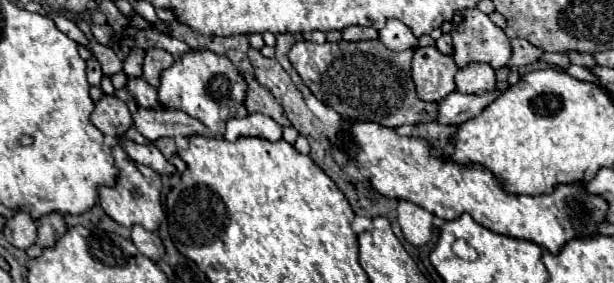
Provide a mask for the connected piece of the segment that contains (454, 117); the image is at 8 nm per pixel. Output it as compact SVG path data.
M500 81L500 83L496 83L496 87L492 91L484 91L480 95L454 91L452 95L448 95L446 99L440 101L440 105L438 105L440 107L438 121L448 123L448 125L462 125L464 121L480 115L482 109L486 109L506 89L508 89L508 83Z

